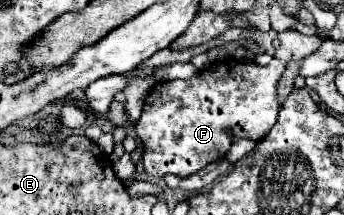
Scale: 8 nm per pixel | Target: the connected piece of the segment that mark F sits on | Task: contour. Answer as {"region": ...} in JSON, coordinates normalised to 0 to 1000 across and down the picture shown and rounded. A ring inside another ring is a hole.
{"region":[[[674,270],[657,288],[640,288],[634,307],[610,307],[605,326],[576,335],[552,372],[488,372],[459,381],[436,419],[436,437],[419,465],[419,530],[407,540],[407,567],[395,577],[395,633],[419,660],[419,726],[413,763],[424,809],[448,828],[471,828],[483,809],[512,819],[552,819],[581,800],[599,763],[628,753],[634,735],[651,735],[669,698],[669,623],[703,633],[738,660],[756,660],[785,595],[802,577],[814,474],[808,474],[808,381],[831,326],[831,288],[791,270],[779,307],[750,307],[738,288],[703,298]]]}

